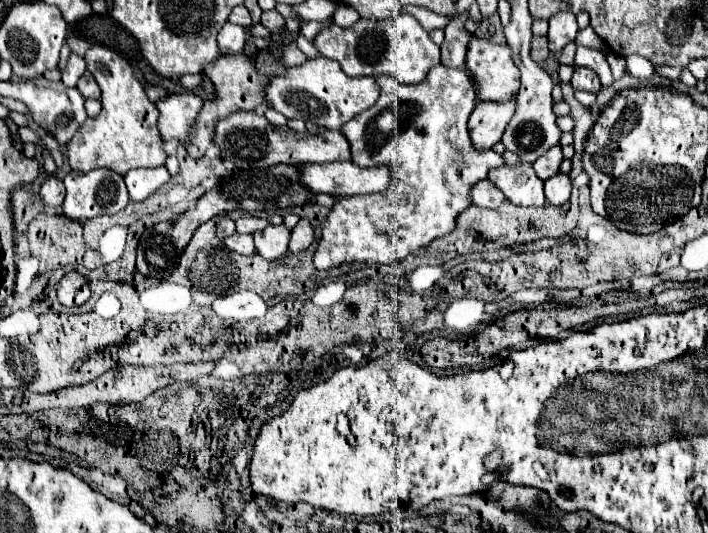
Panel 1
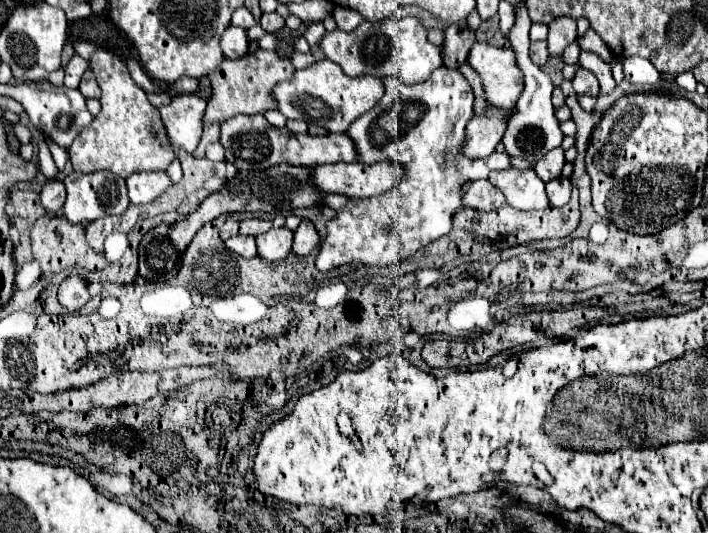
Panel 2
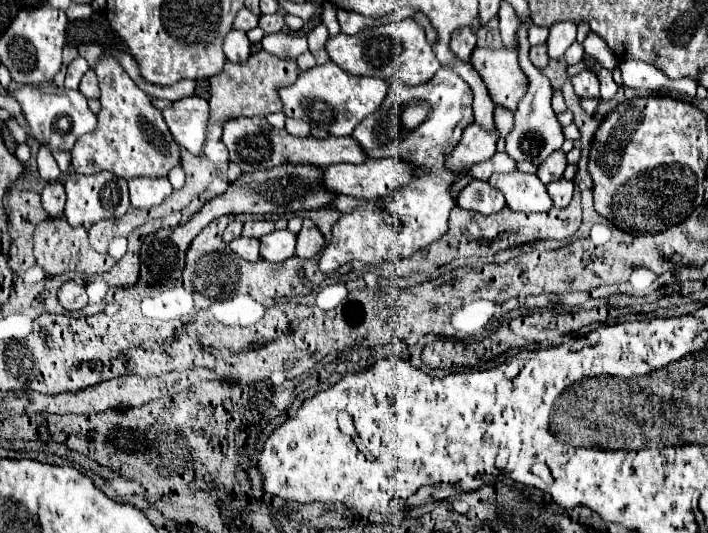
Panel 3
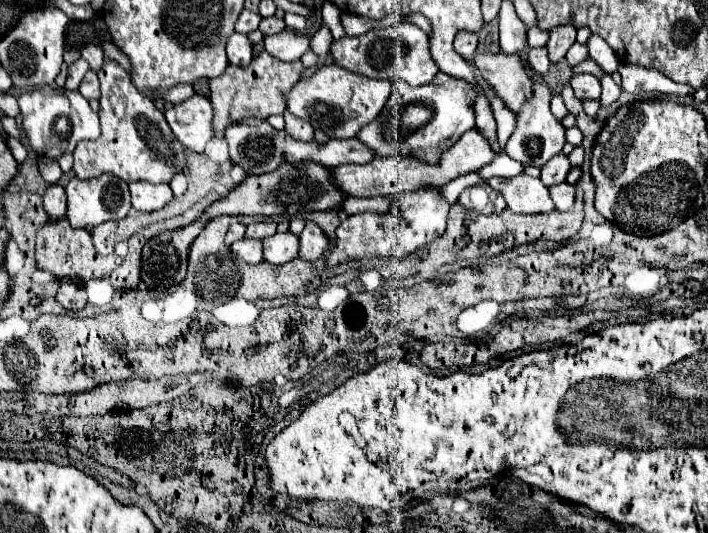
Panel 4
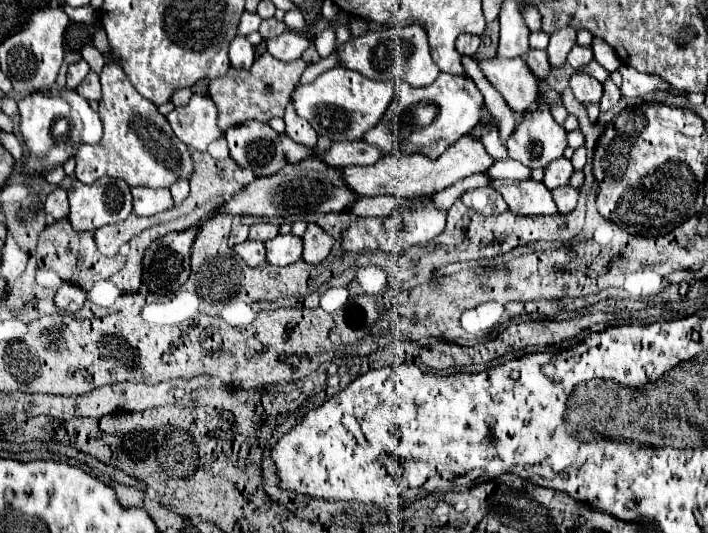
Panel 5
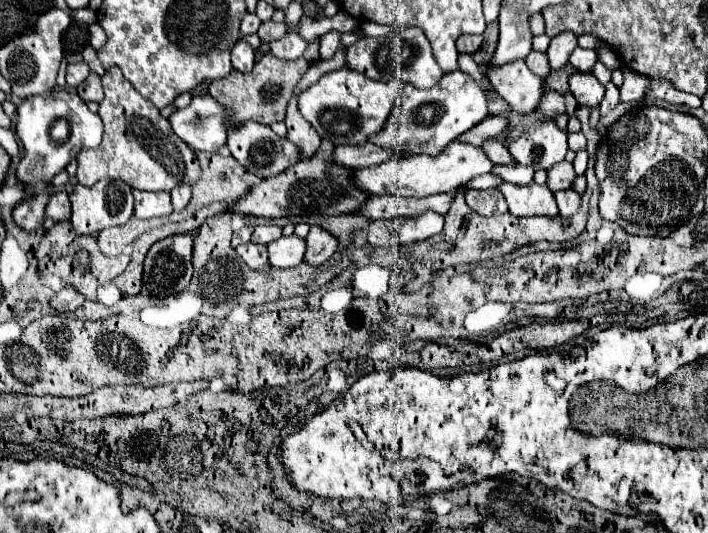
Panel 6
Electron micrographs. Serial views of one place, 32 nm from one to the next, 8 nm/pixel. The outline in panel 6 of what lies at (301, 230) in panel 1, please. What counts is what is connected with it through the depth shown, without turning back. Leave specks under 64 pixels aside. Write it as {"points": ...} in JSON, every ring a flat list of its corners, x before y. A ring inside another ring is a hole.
{"points":[[312,226,310,228,306,244,308,244,306,262,312,264,312,266,324,264,338,250,338,240,330,232,320,228,320,226]]}

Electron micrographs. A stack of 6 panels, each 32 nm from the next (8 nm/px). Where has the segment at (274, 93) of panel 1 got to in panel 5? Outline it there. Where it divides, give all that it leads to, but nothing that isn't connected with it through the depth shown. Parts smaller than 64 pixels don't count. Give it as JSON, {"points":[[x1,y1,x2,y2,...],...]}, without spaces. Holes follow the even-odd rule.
{"points":[[332,68,320,74,312,84,298,86,292,94,296,112,306,118,312,128,330,140,364,140,364,132,380,124,396,94,396,80,380,82,352,72,348,68]]}

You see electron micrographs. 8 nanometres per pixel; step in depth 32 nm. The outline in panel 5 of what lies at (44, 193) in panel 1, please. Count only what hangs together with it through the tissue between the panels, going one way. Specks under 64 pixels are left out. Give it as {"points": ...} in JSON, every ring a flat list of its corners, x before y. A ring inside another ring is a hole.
{"points":[[58,188,52,194,48,194,44,202,44,210,54,220,66,220,68,218,68,194,66,190]]}

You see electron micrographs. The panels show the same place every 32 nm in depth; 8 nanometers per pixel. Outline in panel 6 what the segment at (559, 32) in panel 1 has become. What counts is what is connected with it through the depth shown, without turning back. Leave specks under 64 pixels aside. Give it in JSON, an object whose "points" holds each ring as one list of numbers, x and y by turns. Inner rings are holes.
{"points":[[564,32,564,34,556,36,556,38,552,38,550,48,546,52,546,56,550,60,550,68,552,70,564,68,568,64,568,58,574,52,576,46,578,46,578,38,572,32]]}

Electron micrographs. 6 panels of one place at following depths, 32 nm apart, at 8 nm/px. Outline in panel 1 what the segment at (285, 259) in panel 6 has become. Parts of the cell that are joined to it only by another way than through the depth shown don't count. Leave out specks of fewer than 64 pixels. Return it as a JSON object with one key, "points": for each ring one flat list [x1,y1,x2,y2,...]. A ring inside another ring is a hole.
{"points":[[284,224,270,226,264,232,256,232,254,234,256,252,266,260,278,260,280,256,284,256,284,252,288,252,288,238,290,230]]}

